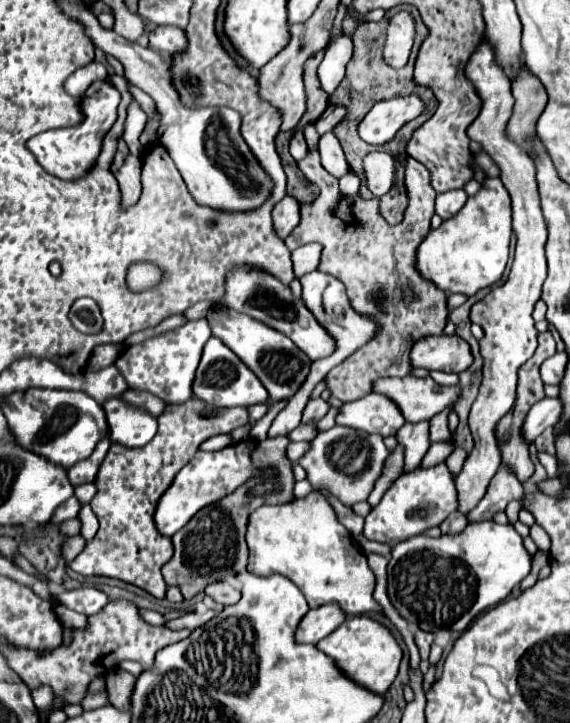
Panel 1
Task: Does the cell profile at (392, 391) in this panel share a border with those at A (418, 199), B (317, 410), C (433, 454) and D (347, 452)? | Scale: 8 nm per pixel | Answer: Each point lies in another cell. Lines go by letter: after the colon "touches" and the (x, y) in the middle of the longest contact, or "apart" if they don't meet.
A: touches (385, 378)
B: apart
C: apart
D: apart

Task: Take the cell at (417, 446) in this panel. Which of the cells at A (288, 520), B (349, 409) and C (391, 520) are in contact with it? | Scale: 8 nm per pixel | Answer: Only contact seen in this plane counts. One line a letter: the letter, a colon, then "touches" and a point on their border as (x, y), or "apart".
A: apart
B: touches (399, 429)
C: touches (412, 469)

